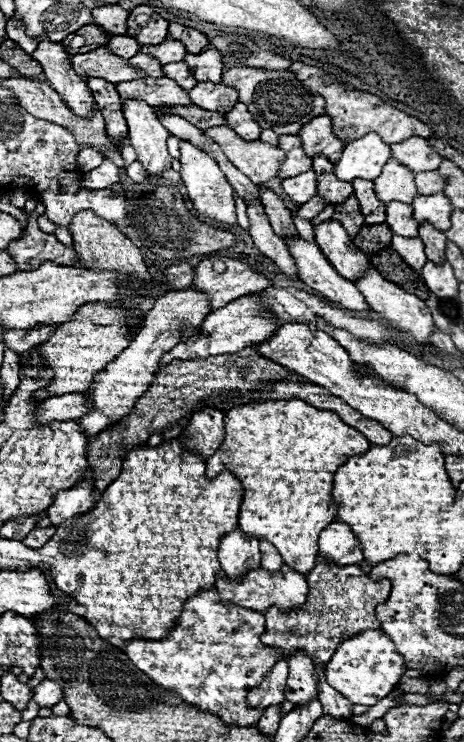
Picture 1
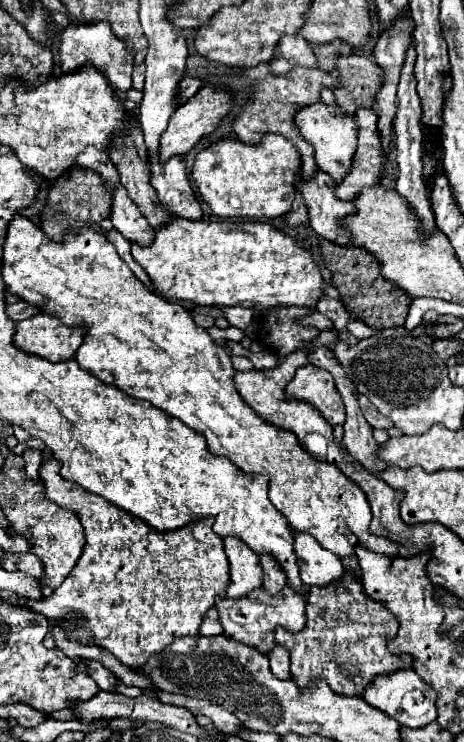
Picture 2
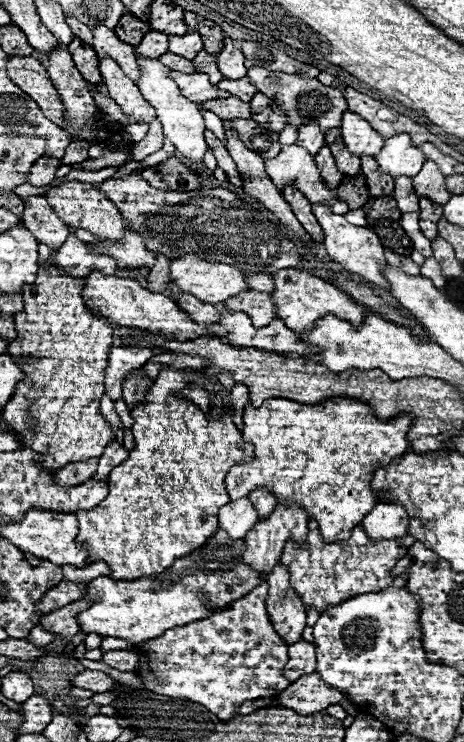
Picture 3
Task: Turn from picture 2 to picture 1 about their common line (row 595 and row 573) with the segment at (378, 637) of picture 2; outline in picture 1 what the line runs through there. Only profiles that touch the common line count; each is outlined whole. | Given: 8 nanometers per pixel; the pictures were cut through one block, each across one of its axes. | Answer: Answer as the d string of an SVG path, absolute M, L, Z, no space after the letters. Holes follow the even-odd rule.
M318 560L318 564L308 572L310 592L306 604L292 612L280 612L278 608L270 608L266 616L266 632L262 642L266 646L274 646L284 652L284 656L292 656L296 652L304 652L312 656L314 664L324 666L336 652L336 648L348 640L352 634L360 634L368 628L380 628L374 606L384 604L390 596L390 582L372 582L360 565L336 566Z

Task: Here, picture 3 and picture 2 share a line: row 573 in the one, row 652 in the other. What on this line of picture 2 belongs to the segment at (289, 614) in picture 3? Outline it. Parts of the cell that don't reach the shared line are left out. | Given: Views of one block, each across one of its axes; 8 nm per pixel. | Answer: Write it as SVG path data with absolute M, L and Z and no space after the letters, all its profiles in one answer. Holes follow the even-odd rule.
M274 646L274 650L268 654L270 658L270 670L274 676L278 676L280 680L288 680L290 678L290 654L286 648L282 646Z

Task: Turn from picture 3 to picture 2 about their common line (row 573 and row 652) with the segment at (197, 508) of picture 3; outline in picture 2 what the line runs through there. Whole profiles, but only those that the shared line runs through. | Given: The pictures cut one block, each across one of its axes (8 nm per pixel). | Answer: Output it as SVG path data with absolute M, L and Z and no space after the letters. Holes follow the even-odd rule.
M54 458L40 466L40 478L44 482L46 496L52 502L78 514L84 526L86 546L68 578L48 598L26 598L24 602L28 608L44 614L48 620L58 622L68 640L106 648L132 670L140 670L152 654L164 652L164 648L176 638L200 634L200 622L204 620L204 614L228 588L228 558L224 554L222 538L212 532L212 518L192 522L180 530L158 532L140 518L120 510L114 504L108 504L102 496L92 494L70 480L64 480L58 474L58 464Z

